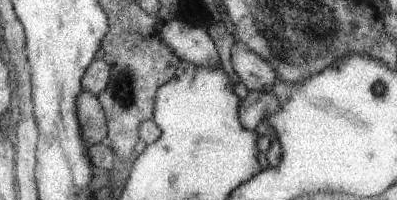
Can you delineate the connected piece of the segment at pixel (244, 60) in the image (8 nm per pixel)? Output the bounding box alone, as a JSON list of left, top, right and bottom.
[229,43,276,93]

